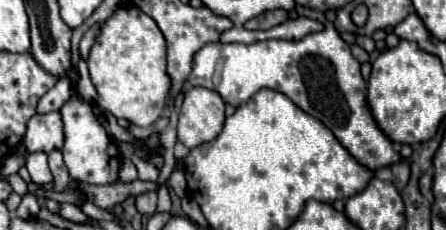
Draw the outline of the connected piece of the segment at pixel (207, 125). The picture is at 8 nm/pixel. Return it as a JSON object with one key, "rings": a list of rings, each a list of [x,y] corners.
{"rings":[[[192,87],[178,115],[178,141],[188,149],[218,137],[224,125],[224,101],[206,87]]]}

